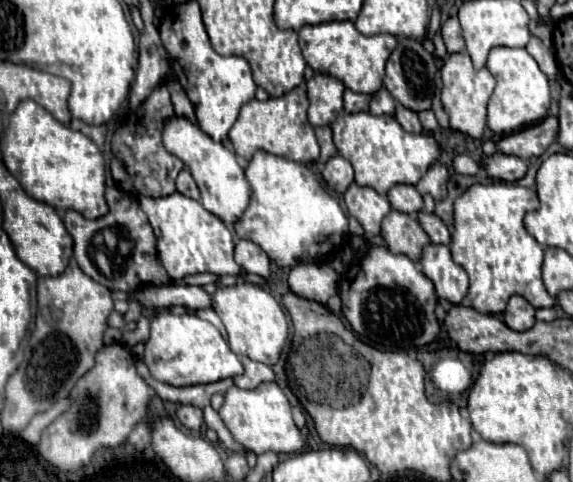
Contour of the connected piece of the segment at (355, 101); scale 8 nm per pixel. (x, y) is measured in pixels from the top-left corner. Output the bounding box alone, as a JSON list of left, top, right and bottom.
[343,90,371,112]

